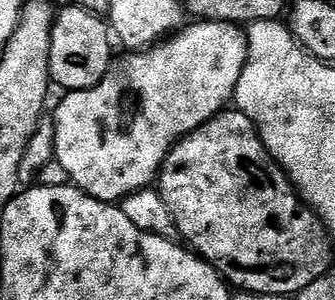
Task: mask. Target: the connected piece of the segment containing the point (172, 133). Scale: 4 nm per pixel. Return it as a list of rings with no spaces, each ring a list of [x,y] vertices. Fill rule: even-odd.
[[[196,20],[195,25],[186,24],[180,31],[168,35],[161,41],[154,42],[150,49],[141,49],[138,51],[127,51],[122,55],[123,58],[112,60],[111,67],[107,74],[97,83],[88,89],[76,89],[68,92],[67,97],[53,113],[55,125],[55,156],[54,160],[59,161],[62,167],[68,171],[70,184],[76,189],[87,193],[93,199],[98,201],[110,201],[118,203],[123,198],[128,197],[130,193],[136,193],[138,189],[146,189],[159,176],[159,169],[163,165],[167,153],[182,139],[197,127],[201,127],[209,119],[216,117],[218,113],[224,112],[232,104],[235,88],[241,79],[241,71],[247,62],[247,35],[240,26],[233,23],[221,23],[220,21]]]

